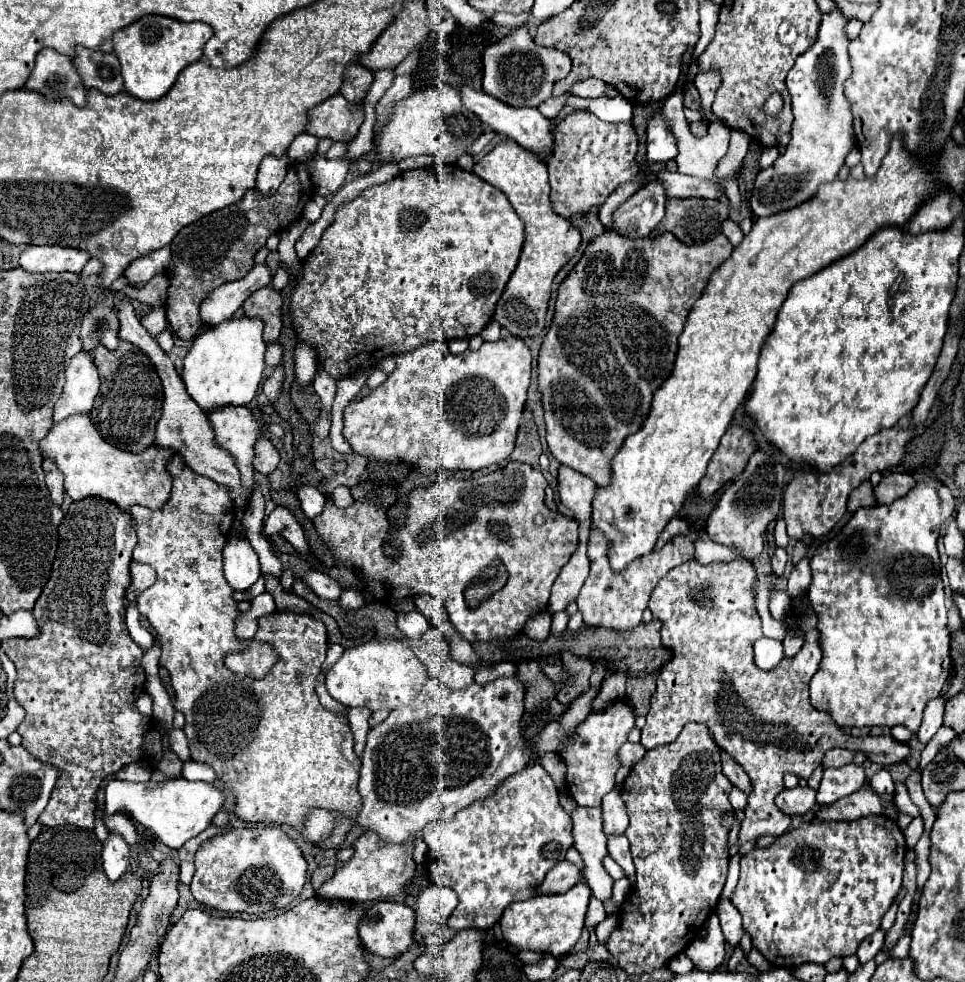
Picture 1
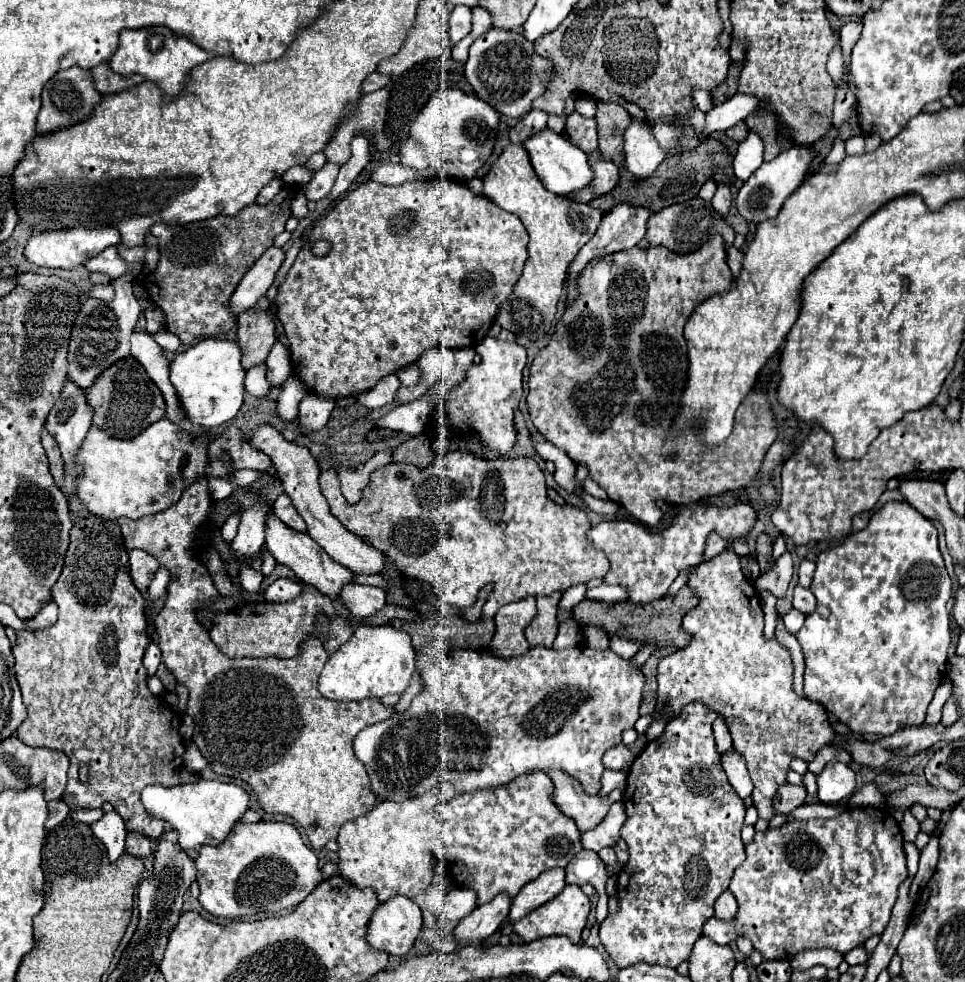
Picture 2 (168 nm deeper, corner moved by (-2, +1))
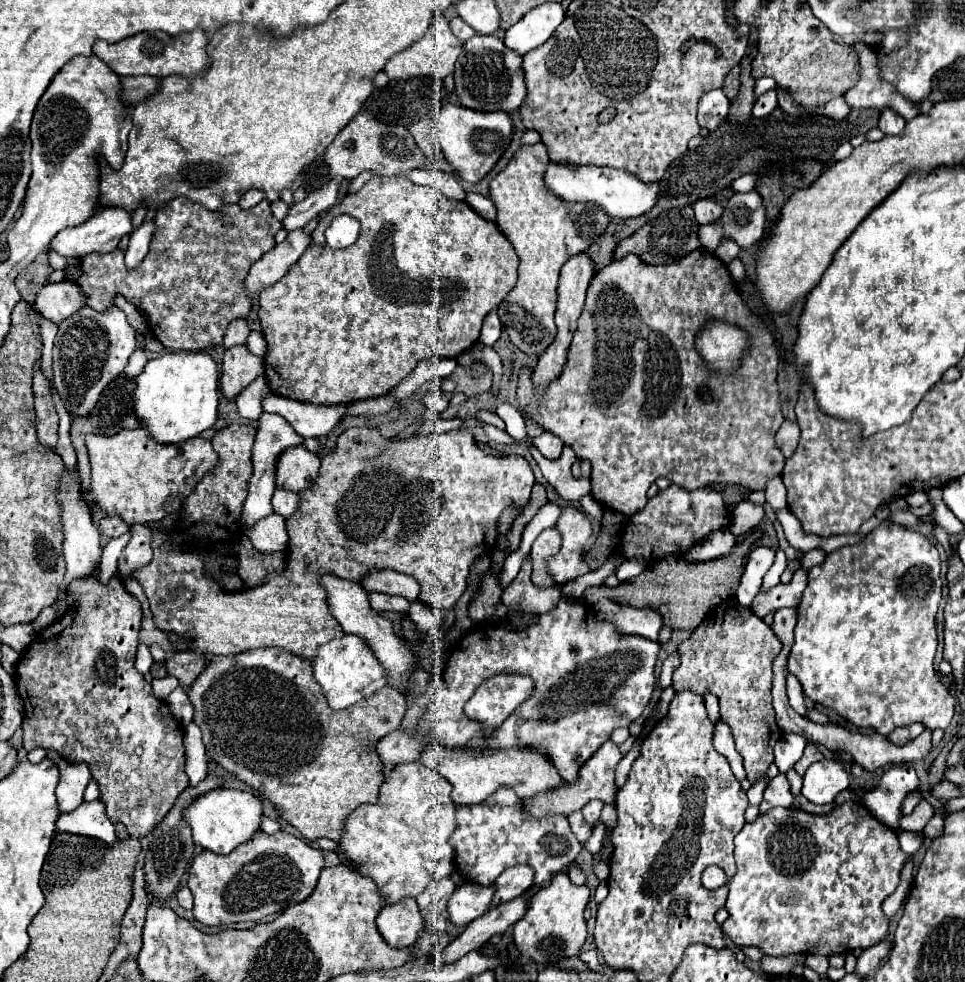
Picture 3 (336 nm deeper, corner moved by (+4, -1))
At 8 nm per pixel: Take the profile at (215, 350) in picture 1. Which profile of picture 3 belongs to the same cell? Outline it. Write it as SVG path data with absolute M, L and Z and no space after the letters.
M169 352L145 364L145 370L135 378L133 390L133 412L141 426L149 432L157 444L177 444L195 438L199 432L211 428L217 420L219 408L219 374L217 364L207 352Z

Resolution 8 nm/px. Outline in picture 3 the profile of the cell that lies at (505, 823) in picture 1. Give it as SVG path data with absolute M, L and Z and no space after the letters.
M499 788L477 806L457 806L457 828L449 842L455 848L455 864L463 870L467 882L481 886L493 884L503 870L515 864L533 866L535 884L545 884L563 866L571 864L581 850L565 816L555 814L535 820L531 814L523 812L521 798L509 788Z

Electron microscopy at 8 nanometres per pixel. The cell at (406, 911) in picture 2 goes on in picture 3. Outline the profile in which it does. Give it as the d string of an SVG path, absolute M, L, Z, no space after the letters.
M403 898L397 904L387 904L377 916L377 928L385 942L395 948L413 946L425 920L413 898Z

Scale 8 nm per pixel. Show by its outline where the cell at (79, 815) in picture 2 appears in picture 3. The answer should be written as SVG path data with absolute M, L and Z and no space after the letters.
M47 750L47 757L57 762L61 770L61 780L57 786L57 800L61 812L69 812L83 802L83 792L91 780L87 764L69 764L54 750Z

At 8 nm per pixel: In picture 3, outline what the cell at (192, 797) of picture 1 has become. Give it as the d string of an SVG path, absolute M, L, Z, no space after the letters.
M231 788L211 790L185 808L185 820L193 828L193 842L215 854L229 854L237 846L249 842L261 830L261 816L263 804L259 796Z

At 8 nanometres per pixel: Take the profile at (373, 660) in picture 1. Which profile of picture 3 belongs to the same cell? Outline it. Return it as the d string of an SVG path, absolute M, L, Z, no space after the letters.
M345 634L339 640L331 640L317 650L317 656L313 658L313 674L315 680L321 684L323 694L333 710L349 708L355 702L377 692L379 688L387 686L385 668L377 662L375 654L369 650L365 642L361 642L359 636L349 634Z

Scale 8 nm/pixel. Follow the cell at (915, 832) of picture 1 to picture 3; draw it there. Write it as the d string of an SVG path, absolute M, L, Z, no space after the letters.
M935 814L929 822L927 822L927 826L923 828L923 834L927 836L927 838L937 838L937 836L941 836L943 834L943 816L941 814Z

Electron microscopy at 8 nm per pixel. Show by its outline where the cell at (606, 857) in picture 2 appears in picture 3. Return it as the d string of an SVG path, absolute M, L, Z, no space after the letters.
M600 820L598 824L593 828L592 836L587 840L585 843L585 848L590 853L597 853L600 852L602 849L602 841L604 838L605 827Z

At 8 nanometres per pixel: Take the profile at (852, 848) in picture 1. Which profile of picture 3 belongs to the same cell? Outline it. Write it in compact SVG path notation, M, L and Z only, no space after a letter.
M845 802L837 808L833 808L829 814L817 816L817 814L809 814L803 812L799 808L773 808L769 810L769 814L759 814L753 822L745 824L743 830L735 836L735 862L737 862L737 872L733 878L727 878L724 871L717 866L710 866L704 870L702 875L702 883L707 889L717 889L723 884L729 886L729 896L727 896L727 904L725 910L729 912L729 918L723 922L721 930L725 936L729 936L733 940L733 944L737 946L757 946L763 950L763 954L767 956L789 956L789 954L821 954L821 956L831 956L831 954L843 954L855 948L869 948L875 946L877 942L881 942L887 936L887 924L889 918L885 916L881 904L887 896L891 896L895 892L895 888L899 886L899 878L901 878L901 868L905 866L905 862L909 860L909 856L899 848L899 840L897 834L893 830L889 830L887 826L883 826L881 822L877 822L867 810L865 806L861 806L859 802Z

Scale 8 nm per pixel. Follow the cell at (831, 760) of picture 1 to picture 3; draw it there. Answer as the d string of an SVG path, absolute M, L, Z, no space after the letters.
M807 744L803 756L801 756L801 758L797 760L797 764L795 764L795 772L797 772L799 776L803 776L805 770L807 770L813 762L819 762L821 758L823 758L823 754L819 752L819 748L817 748L815 744Z

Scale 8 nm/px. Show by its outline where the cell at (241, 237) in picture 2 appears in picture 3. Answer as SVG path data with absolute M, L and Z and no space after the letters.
M173 198L157 210L155 226L157 232L151 240L149 254L137 268L125 266L125 254L119 248L109 254L89 254L81 258L83 274L77 278L77 284L85 294L85 306L105 312L115 304L115 296L121 294L145 314L151 332L165 348L199 352L221 346L229 322L247 318L251 310L251 298L243 280L249 268L275 246L275 234L281 230L281 222L273 216L267 200L249 210L241 210L237 204L225 204L221 210L211 212L197 202L189 202L189 198Z

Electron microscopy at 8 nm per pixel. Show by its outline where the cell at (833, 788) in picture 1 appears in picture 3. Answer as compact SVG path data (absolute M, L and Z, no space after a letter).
M821 760L809 766L803 776L801 794L815 804L829 804L835 796L849 788L849 774L837 760Z

